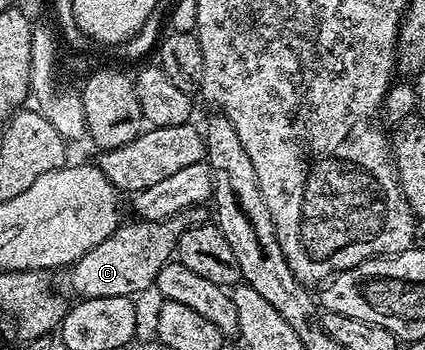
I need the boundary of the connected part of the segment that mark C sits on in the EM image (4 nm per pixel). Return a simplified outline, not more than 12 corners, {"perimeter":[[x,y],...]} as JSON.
{"perimeter":[[201,210],[123,222],[71,263],[75,300],[138,297]]}

